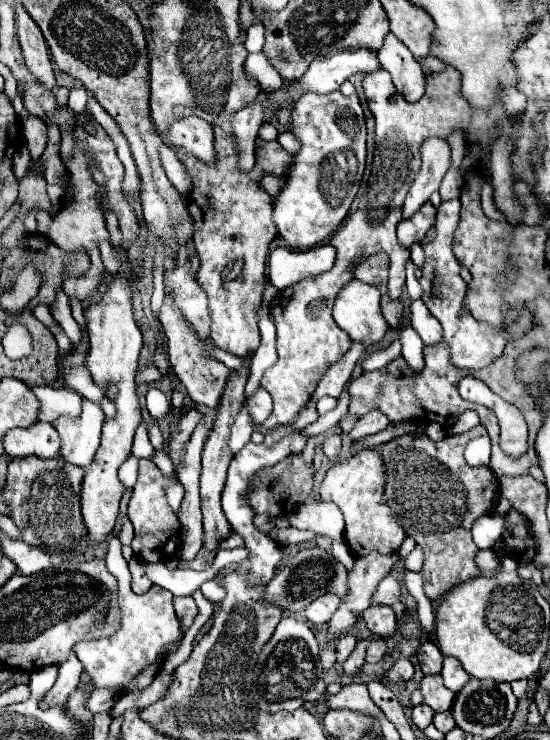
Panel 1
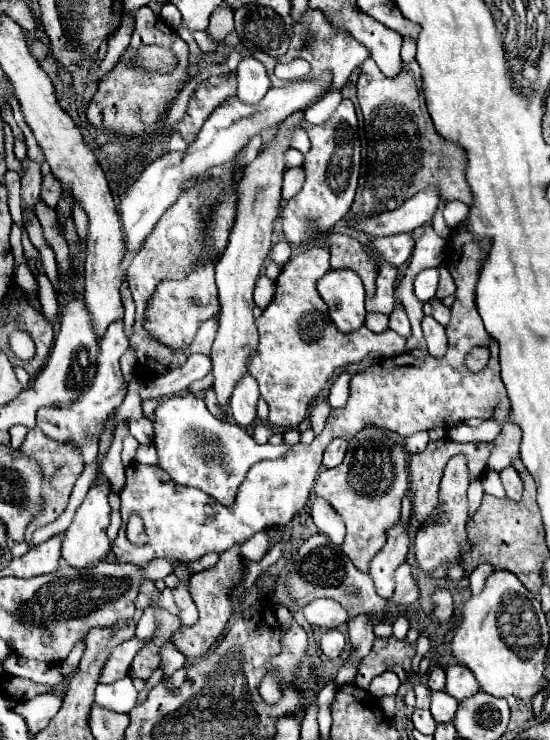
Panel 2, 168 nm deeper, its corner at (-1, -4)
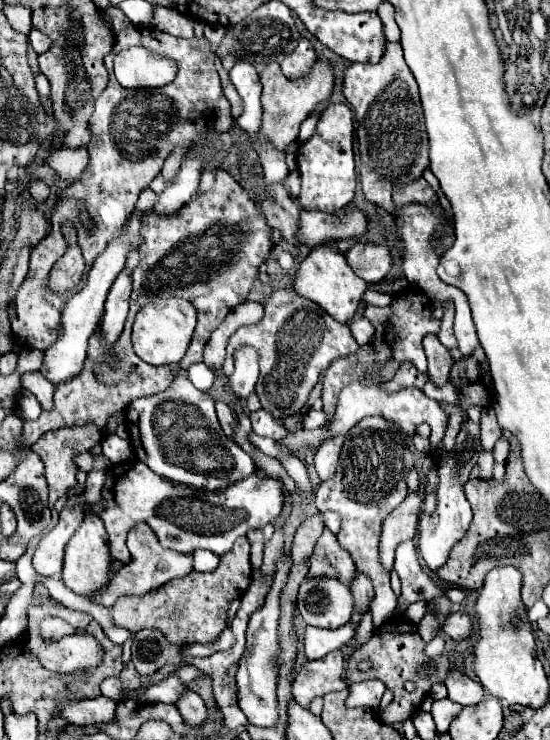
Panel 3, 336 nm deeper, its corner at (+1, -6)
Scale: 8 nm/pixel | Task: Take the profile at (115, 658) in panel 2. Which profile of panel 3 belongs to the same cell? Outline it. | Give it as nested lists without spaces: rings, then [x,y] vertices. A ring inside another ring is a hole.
[[[118,676],[106,678],[106,680],[100,684],[100,688],[102,688],[102,694],[104,694],[106,698],[120,700],[120,680],[118,680]]]

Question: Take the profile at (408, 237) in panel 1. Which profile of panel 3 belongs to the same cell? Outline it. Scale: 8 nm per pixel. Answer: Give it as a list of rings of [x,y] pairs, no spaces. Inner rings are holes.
[[[358,242],[346,252],[350,268],[366,282],[380,282],[392,270],[392,252],[386,244]]]

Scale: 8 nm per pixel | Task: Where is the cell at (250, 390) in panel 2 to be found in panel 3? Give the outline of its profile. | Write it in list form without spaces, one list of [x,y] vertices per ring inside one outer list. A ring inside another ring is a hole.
[[[242,348],[234,354],[234,374],[230,376],[230,390],[238,400],[246,400],[258,382],[258,354],[256,350]]]

